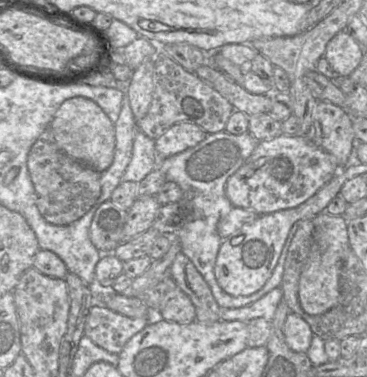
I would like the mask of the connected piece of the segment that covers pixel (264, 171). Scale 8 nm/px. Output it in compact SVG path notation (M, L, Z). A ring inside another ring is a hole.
M281 135L272 140L260 141L244 164L227 180L225 193L231 204L258 215L297 208L341 170L336 158L305 136Z

